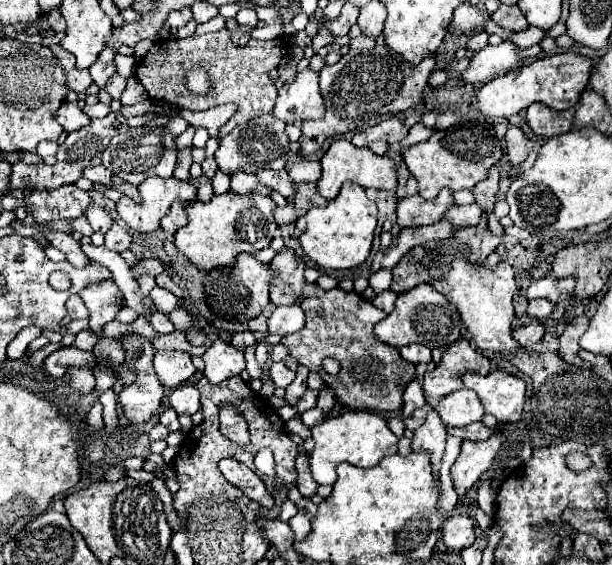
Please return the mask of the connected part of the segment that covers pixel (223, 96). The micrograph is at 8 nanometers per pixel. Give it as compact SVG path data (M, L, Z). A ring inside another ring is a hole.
M224 27L217 33L207 35L191 35L185 39L167 39L157 41L149 53L143 57L139 67L135 69L135 75L139 77L141 85L145 87L147 95L155 101L165 101L169 105L191 109L191 111L203 111L215 105L235 103L237 111L235 115L221 127L219 135L225 137L233 127L243 125L257 115L269 113L277 99L277 89L273 81L269 79L269 69L279 67L283 59L284 49L288 47L284 37L271 41L249 41L251 45L237 47L231 41L229 30ZM201 61L201 69L209 75L209 81L213 83L211 95L193 95L185 87L185 75L191 67L197 67Z

